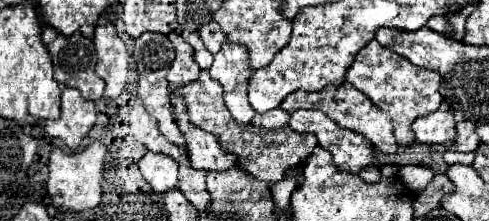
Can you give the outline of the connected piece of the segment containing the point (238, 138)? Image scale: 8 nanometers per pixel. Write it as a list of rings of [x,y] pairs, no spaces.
[[[201,70],[199,78],[195,82],[189,82],[187,86],[179,86],[179,88],[171,86],[169,96],[183,98],[183,102],[187,106],[189,122],[193,126],[213,134],[223,150],[237,156],[239,168],[243,168],[251,176],[265,180],[269,184],[279,182],[285,176],[287,168],[293,168],[293,166],[299,166],[301,162],[305,162],[309,158],[309,154],[313,152],[313,148],[317,146],[315,134],[299,134],[299,132],[291,130],[289,126],[283,126],[277,130],[265,130],[265,128],[255,128],[251,124],[243,126],[243,124],[235,122],[231,118],[231,114],[227,114],[227,106],[223,106],[223,88],[219,86],[219,82],[211,80],[209,70]]]

